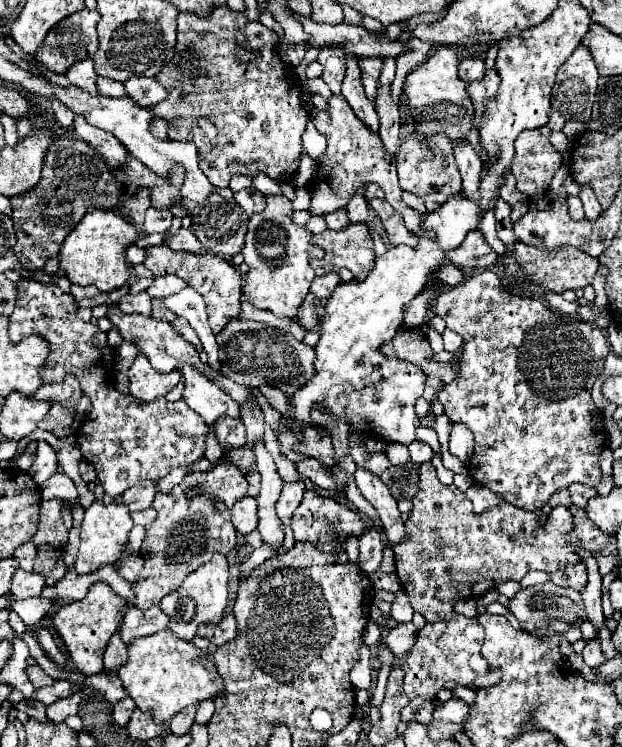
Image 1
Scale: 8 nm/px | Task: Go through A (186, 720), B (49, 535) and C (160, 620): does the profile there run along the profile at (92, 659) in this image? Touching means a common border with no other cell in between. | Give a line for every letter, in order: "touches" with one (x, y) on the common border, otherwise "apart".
A: apart
B: apart
C: touches (123, 618)

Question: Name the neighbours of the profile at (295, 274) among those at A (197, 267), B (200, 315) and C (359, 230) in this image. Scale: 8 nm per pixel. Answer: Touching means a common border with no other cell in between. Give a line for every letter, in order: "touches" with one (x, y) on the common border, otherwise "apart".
A: touches (241, 289)
B: apart
C: touches (317, 245)

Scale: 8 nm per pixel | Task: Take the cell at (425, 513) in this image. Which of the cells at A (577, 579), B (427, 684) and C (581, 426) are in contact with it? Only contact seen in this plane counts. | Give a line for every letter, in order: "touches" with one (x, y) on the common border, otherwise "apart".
A: touches (565, 563)
B: touches (441, 619)
C: touches (517, 507)

